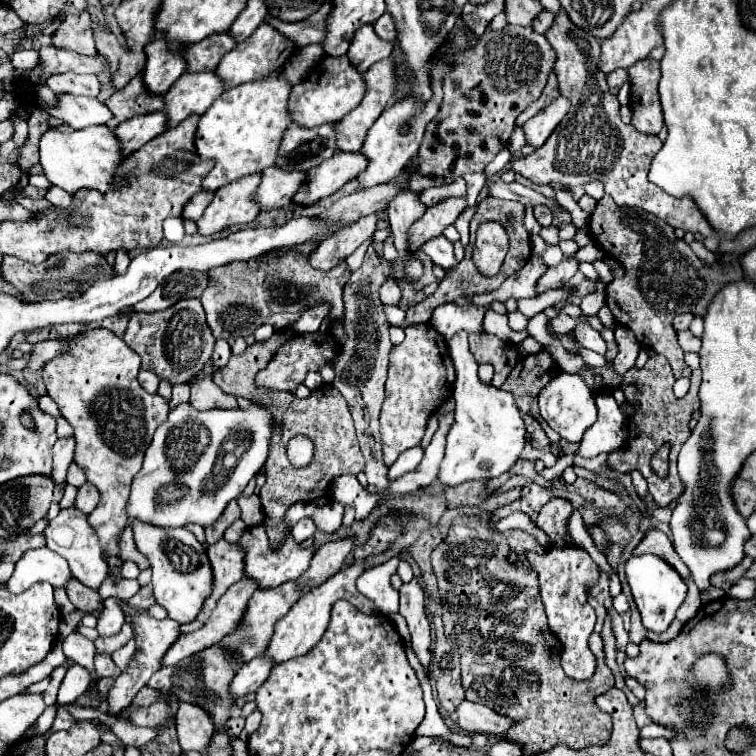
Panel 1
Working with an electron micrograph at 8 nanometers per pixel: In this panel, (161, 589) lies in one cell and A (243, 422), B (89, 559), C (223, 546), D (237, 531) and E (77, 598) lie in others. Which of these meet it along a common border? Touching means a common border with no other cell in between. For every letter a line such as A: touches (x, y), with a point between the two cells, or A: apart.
A: touches (157, 526)
B: apart
C: touches (211, 587)
D: apart
E: apart

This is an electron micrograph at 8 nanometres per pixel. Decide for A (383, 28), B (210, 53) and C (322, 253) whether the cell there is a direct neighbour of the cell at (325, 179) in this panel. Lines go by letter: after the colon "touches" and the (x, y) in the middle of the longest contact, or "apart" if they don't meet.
A: apart
B: apart
C: apart

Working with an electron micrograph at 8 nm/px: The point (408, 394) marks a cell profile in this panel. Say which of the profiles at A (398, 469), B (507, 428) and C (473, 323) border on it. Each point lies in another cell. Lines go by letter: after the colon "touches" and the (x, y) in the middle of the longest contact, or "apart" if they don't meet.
A: touches (402, 452)
B: touches (453, 367)
C: touches (437, 332)

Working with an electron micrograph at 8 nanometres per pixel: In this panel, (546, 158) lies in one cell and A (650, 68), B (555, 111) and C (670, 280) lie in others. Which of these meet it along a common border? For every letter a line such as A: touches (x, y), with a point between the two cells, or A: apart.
A: touches (641, 131)
B: touches (560, 120)
C: touches (640, 209)

